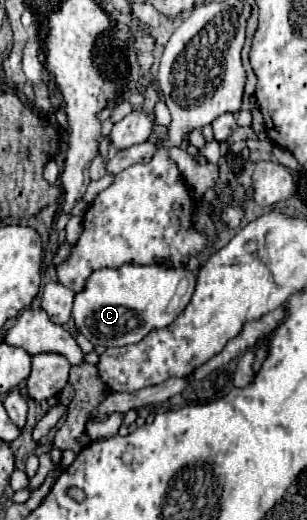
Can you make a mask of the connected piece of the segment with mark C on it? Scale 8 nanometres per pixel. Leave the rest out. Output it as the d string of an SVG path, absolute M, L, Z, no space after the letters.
M124 264L114 270L96 270L86 278L82 292L76 292L72 320L80 334L94 346L126 346L140 342L150 330L164 328L186 308L196 286L196 274L186 268L164 268L162 264Z

